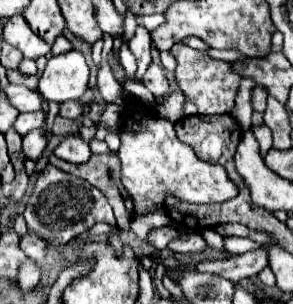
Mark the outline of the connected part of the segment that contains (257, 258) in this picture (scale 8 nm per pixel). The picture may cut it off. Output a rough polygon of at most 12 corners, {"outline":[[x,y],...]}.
{"outline":[[266,247],[228,259],[200,261],[196,269],[238,283],[268,265]]}

